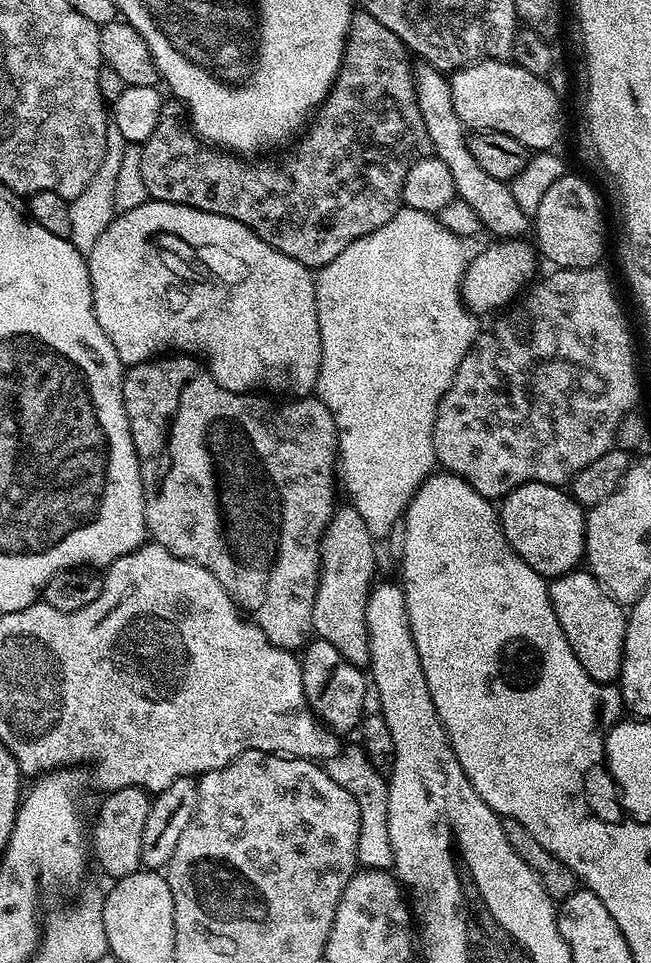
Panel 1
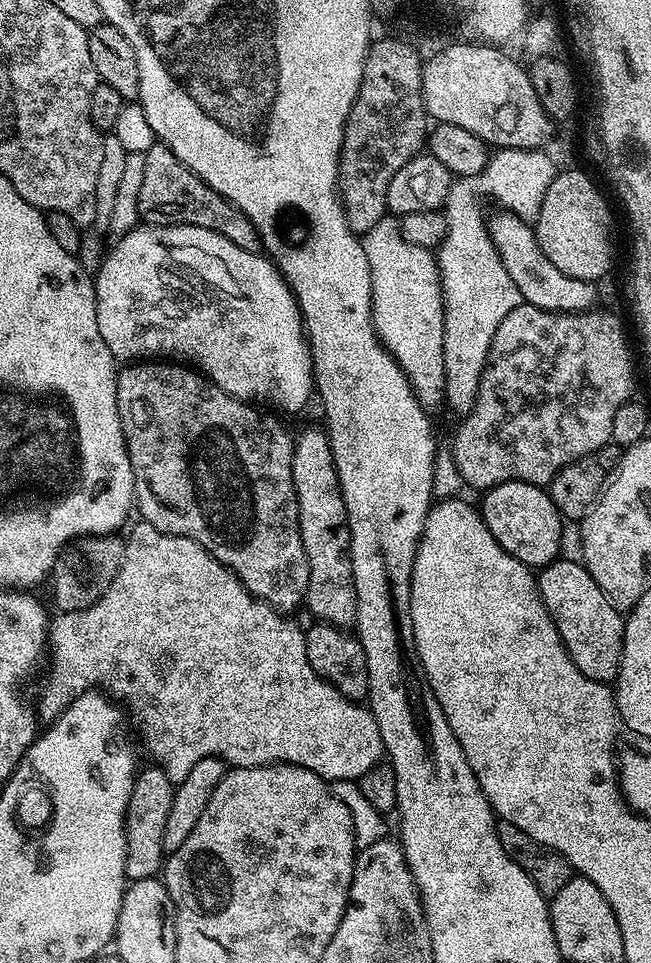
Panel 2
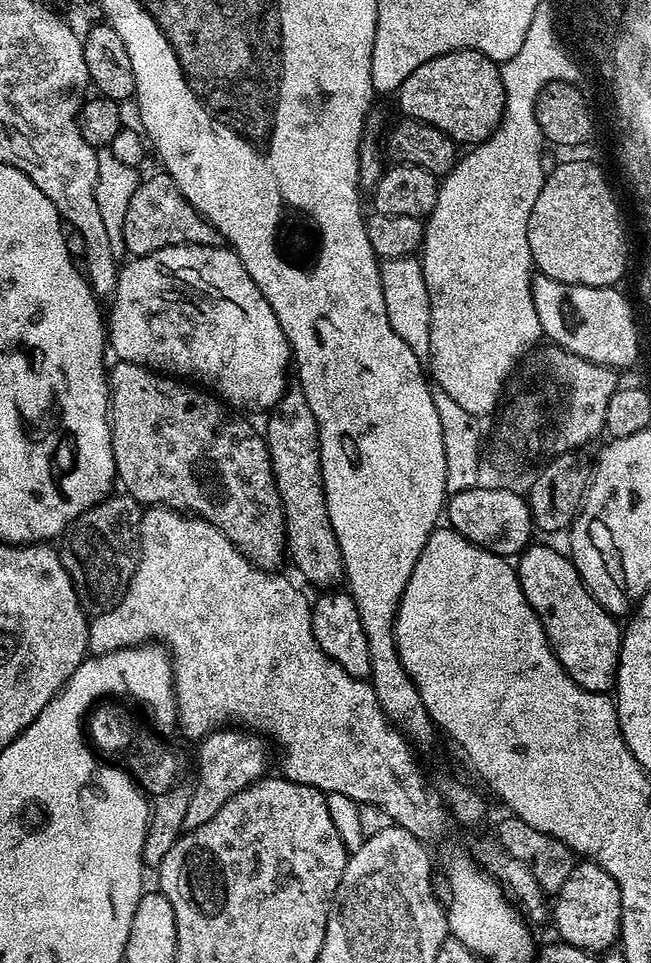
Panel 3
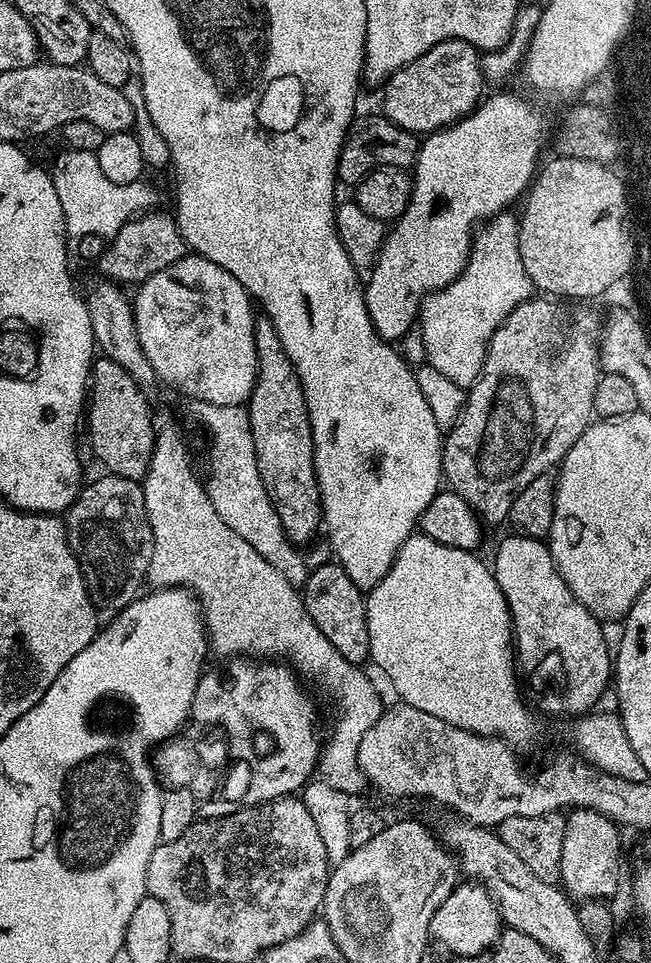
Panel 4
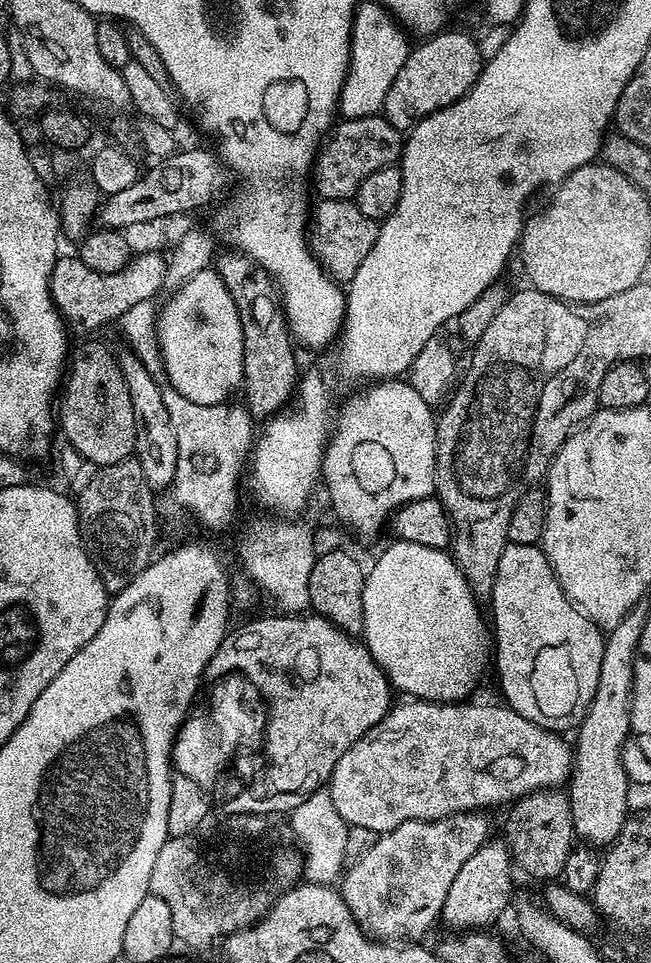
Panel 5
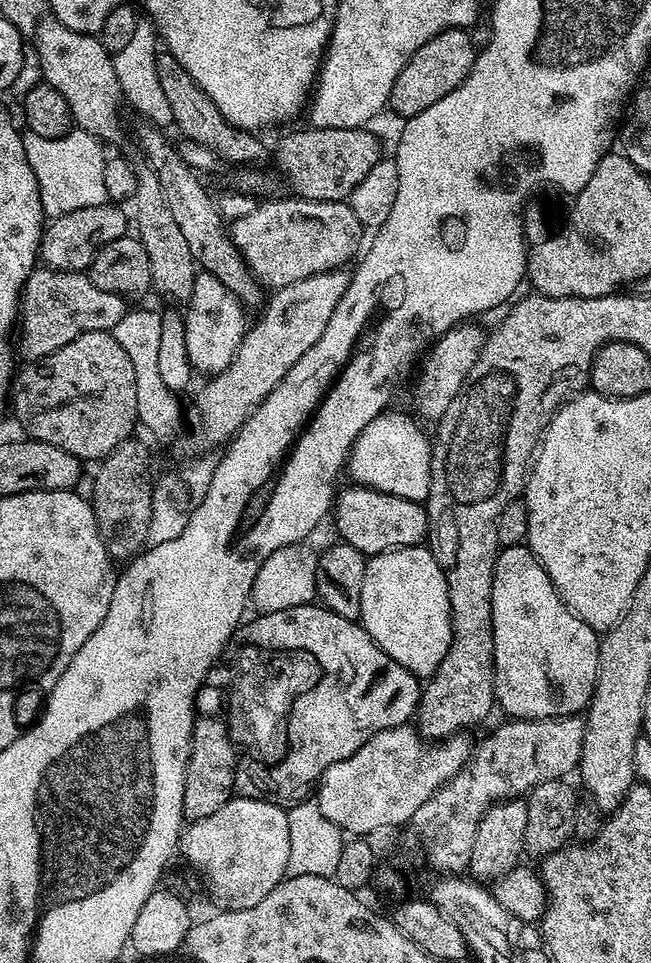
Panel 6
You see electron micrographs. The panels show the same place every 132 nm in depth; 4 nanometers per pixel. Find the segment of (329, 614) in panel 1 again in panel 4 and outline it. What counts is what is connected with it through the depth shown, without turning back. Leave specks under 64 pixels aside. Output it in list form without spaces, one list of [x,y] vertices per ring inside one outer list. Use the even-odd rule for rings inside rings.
[[[262,358],[256,370],[256,385],[246,401],[250,414],[250,430],[254,434],[258,474],[266,494],[290,538],[297,546],[305,546],[322,528],[322,509],[320,506],[320,487],[314,466],[314,438],[310,418],[306,410],[306,398],[302,394],[302,382],[294,370],[294,362],[284,362],[285,358]]]

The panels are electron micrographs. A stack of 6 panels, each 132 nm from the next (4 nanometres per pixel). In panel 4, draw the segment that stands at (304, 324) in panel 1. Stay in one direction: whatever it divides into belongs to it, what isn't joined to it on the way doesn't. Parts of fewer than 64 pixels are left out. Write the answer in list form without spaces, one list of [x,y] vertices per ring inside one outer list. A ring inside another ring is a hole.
[[[186,254],[178,262],[166,266],[166,270],[158,270],[158,274],[154,274],[149,280],[145,280],[135,289],[135,292],[134,322],[138,330],[138,342],[142,342],[142,354],[146,354],[150,366],[156,372],[157,381],[163,382],[165,380],[170,387],[177,388],[184,396],[193,396],[193,401],[199,403],[216,403],[218,406],[243,405],[252,395],[256,385],[258,361],[256,359],[256,343],[254,342],[254,326],[256,325],[257,313],[252,312],[254,301],[242,286],[242,282],[238,282],[238,278],[234,278],[234,274],[222,270],[222,266],[210,262],[205,256]]]

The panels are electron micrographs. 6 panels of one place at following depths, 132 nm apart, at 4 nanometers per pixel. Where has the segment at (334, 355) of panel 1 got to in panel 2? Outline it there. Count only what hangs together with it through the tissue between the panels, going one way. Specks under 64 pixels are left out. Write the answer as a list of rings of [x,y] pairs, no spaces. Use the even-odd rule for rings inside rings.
[[[385,218],[363,237],[366,258],[370,262],[372,283],[372,321],[376,337],[388,349],[406,374],[416,398],[425,410],[444,404],[444,294],[440,286],[440,266],[437,257],[429,249],[414,246],[400,233],[395,219]]]

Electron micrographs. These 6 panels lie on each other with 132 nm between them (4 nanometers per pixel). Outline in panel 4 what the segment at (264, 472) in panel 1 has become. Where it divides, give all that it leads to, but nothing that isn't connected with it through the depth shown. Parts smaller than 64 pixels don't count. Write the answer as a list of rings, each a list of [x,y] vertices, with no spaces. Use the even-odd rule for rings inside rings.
[[[100,358],[93,363],[90,373],[90,399],[86,404],[86,432],[92,452],[105,464],[113,476],[143,481],[148,472],[154,450],[154,408],[144,397],[145,389],[130,378],[118,362]]]

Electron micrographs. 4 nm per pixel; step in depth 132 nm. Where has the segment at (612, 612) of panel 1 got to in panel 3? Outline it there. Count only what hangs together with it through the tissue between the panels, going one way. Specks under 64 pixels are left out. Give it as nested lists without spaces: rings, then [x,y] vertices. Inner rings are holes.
[[[529,543],[514,564],[522,594],[526,594],[526,602],[530,602],[534,614],[542,622],[548,645],[566,674],[586,690],[611,693],[620,661],[621,625],[617,617],[607,612],[590,594],[565,553],[563,556],[548,544],[536,543]]]

